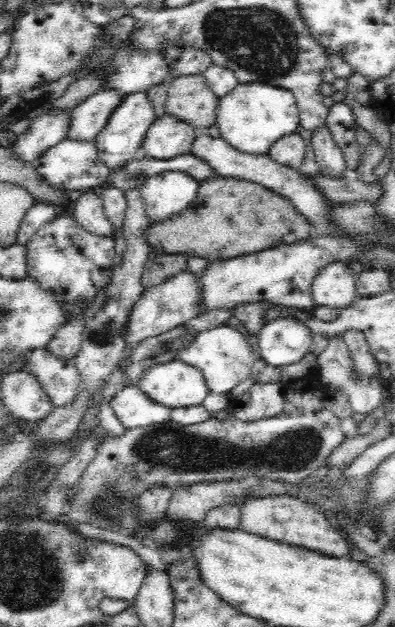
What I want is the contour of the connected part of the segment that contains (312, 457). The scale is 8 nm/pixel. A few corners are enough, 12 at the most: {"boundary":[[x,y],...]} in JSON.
{"boundary":[[318,374],[272,418],[105,437],[70,503],[260,473],[304,481],[345,439]]}

